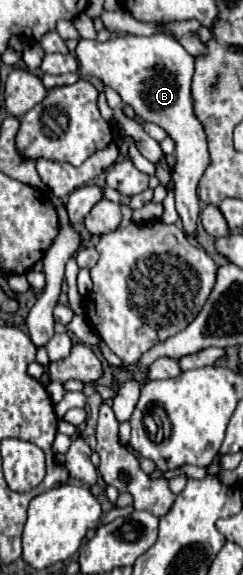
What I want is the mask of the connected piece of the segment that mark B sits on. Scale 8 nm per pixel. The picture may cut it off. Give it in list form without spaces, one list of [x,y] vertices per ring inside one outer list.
[[[122,34],[106,42],[80,38],[76,56],[80,62],[82,76],[100,78],[104,86],[116,90],[120,98],[128,106],[132,106],[134,114],[142,122],[158,124],[174,140],[176,162],[172,166],[172,182],[174,182],[176,210],[182,218],[184,230],[194,234],[200,214],[200,200],[196,188],[198,188],[198,180],[206,170],[206,164],[210,162],[206,148],[206,132],[198,116],[194,116],[194,100],[190,92],[190,80],[194,76],[194,58],[172,36],[166,34],[152,34],[152,36]]]

